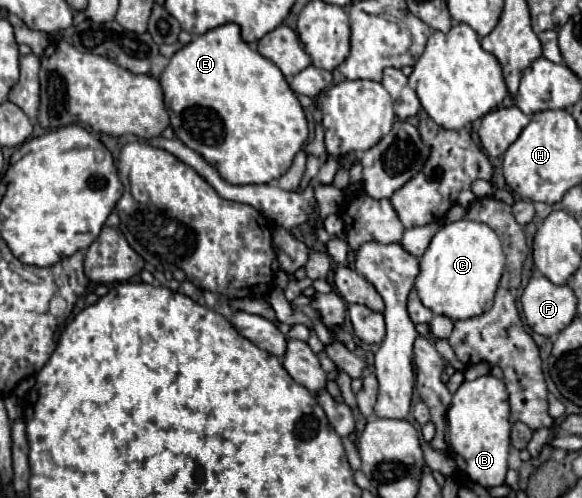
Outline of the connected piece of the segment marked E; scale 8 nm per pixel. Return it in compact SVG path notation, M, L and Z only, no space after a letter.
M236 23L210 29L176 51L160 75L160 87L176 137L200 153L228 183L278 179L308 139L304 111L282 71L240 39Z

